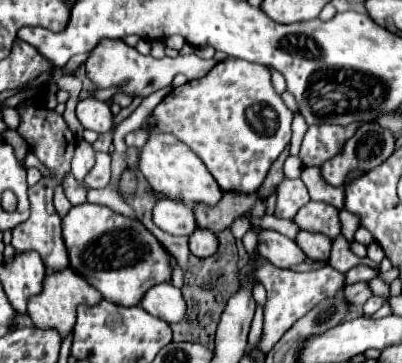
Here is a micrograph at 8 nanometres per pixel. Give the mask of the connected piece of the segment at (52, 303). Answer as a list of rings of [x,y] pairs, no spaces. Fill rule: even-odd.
[[[65,268],[61,272],[49,272],[43,280],[43,292],[39,296],[33,296],[29,300],[29,316],[33,320],[33,324],[37,328],[57,328],[61,338],[65,338],[67,334],[71,334],[73,326],[75,326],[75,316],[77,316],[77,306],[79,304],[87,304],[87,306],[95,306],[97,302],[101,302],[101,294],[89,286],[85,282],[85,278],[81,278],[79,274],[73,274],[71,268]]]

